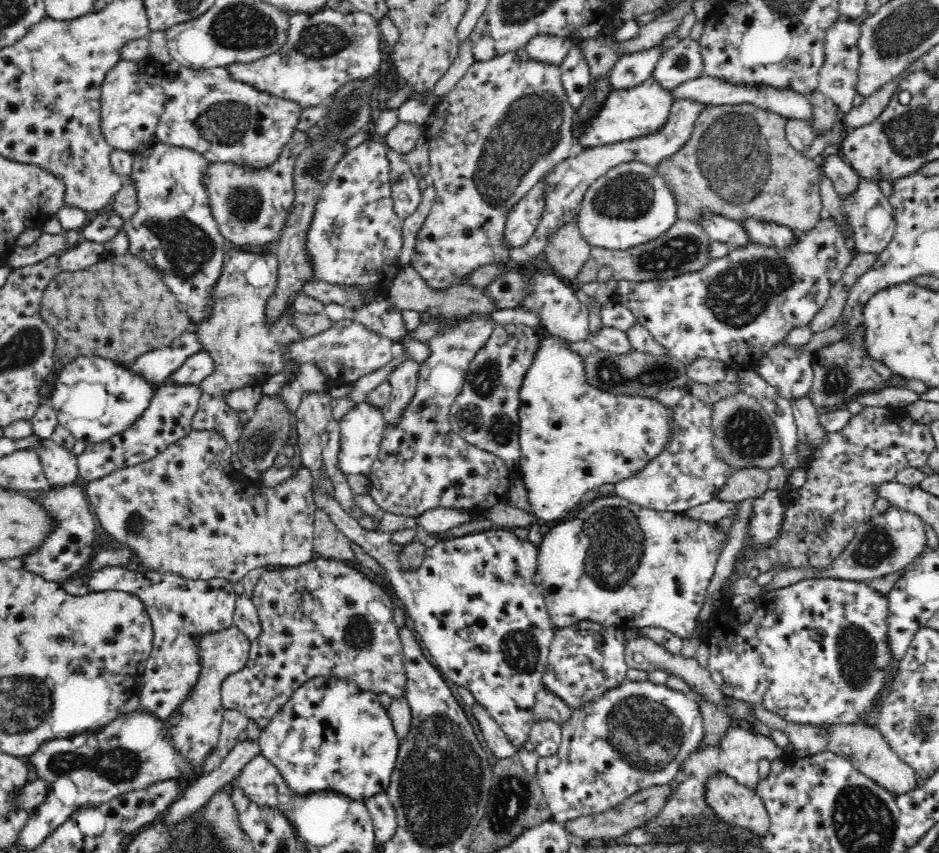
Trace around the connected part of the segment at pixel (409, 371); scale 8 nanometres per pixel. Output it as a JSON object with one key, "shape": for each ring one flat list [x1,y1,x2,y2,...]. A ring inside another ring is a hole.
{"shape":[[406,359,398,365,388,377,391,385,391,397,380,409,383,412,384,428,399,423,404,409,410,404,417,389,420,366,414,359]]}

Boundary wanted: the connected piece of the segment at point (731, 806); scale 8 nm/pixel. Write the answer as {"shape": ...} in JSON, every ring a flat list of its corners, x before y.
{"shape":[[722,773,708,779,705,797,720,820,760,837,768,832,769,814,751,786,740,784]]}

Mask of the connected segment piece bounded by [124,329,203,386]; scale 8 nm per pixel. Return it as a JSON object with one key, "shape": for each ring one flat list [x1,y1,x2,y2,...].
{"shape":[[193,329,182,333,169,347,146,351,133,363,128,365,131,370,141,374,148,382,159,385,167,382,169,376,184,364,192,355,203,351,202,343]]}

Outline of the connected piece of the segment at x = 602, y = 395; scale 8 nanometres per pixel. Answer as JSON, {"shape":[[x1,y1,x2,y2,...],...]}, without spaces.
{"shape":[[554,335,541,339,534,360,522,381,519,397,519,443,521,460,518,469,524,480,528,503,537,520,567,519,588,490,604,484,616,484,632,478,656,458,673,435,673,406,662,404,654,396,610,394,586,381,582,357,570,351,564,340]]}

